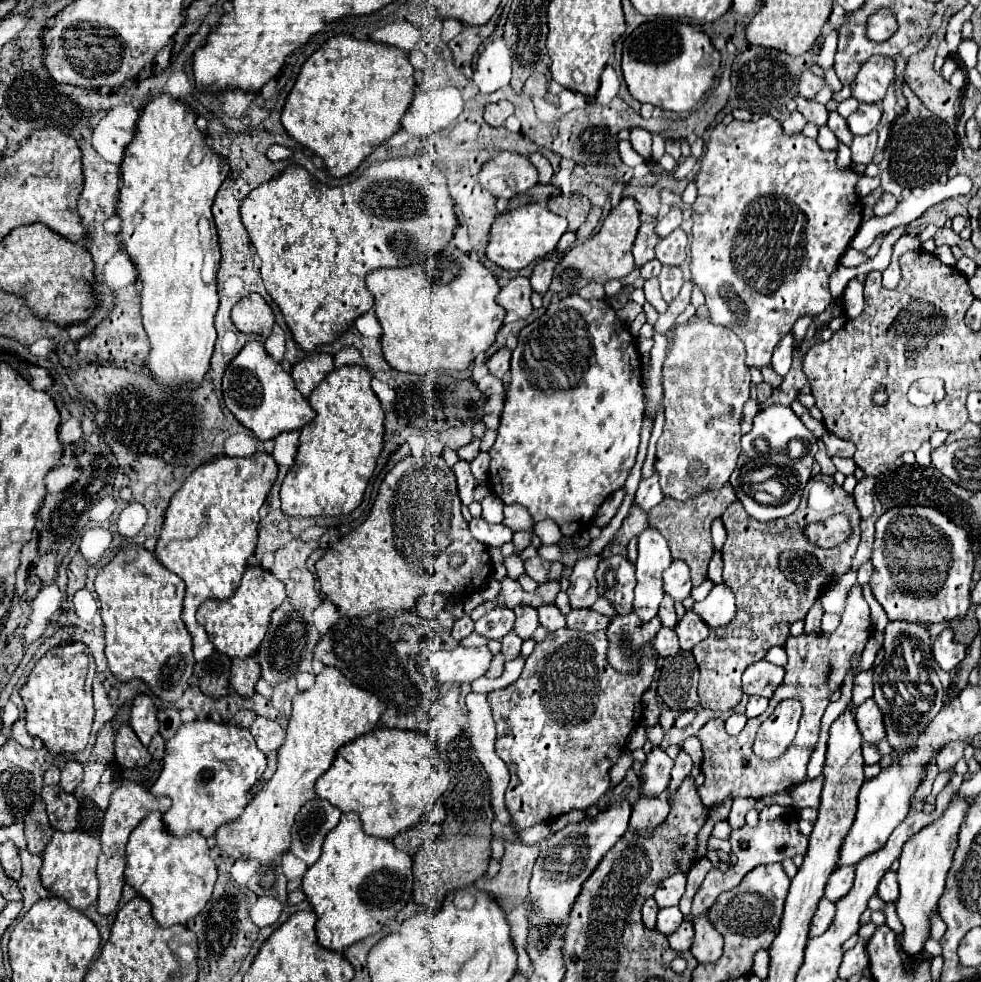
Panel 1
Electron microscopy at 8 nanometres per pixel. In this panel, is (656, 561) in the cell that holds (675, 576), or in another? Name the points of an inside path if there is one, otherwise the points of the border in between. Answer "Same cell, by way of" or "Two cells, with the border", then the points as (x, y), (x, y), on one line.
Two cells, with the border (666, 595), (663, 592), (662, 575), (663, 572), (666, 571), (666, 569), (671, 565), (672, 561)

